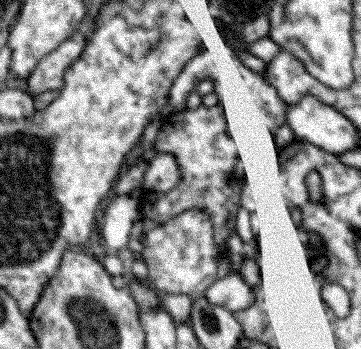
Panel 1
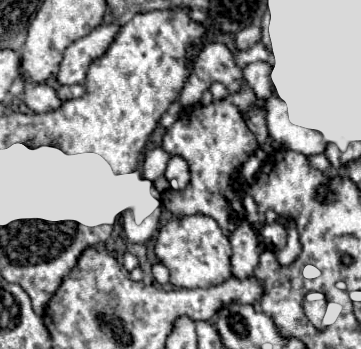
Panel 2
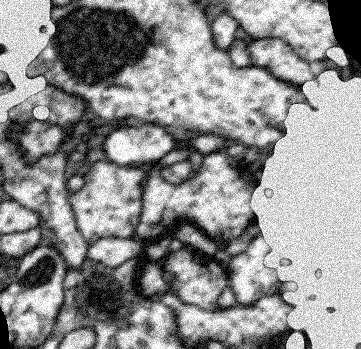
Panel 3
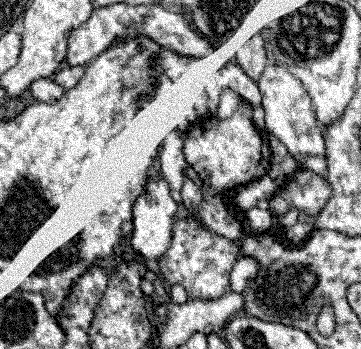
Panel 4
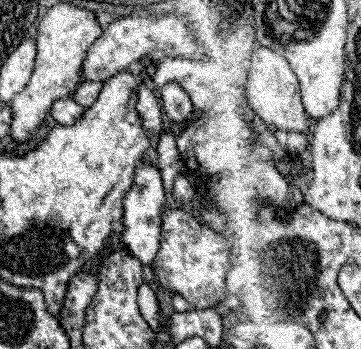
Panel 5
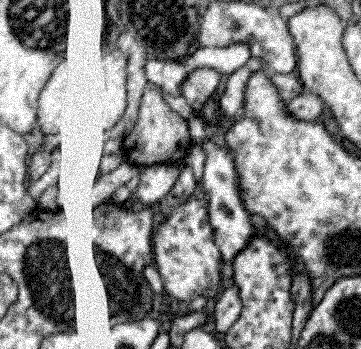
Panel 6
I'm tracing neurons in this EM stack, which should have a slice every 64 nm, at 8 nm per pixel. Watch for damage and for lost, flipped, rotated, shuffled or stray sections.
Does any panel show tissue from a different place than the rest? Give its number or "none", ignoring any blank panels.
none

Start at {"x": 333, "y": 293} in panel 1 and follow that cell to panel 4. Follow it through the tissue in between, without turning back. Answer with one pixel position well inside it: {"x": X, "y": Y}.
{"x": 325, "y": 321}

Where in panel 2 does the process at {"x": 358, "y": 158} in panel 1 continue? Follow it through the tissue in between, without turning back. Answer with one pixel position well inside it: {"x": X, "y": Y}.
{"x": 320, "y": 162}

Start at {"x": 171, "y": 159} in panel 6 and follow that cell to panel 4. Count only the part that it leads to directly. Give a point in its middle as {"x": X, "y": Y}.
{"x": 226, "y": 155}

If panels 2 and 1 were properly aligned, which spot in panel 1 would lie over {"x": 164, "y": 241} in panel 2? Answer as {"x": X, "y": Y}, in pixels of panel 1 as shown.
{"x": 146, "y": 246}

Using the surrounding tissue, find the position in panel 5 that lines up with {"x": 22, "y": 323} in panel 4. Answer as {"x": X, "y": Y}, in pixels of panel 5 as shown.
{"x": 20, "y": 325}

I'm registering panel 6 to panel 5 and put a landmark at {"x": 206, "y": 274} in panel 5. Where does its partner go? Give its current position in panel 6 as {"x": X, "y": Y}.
{"x": 174, "y": 267}

